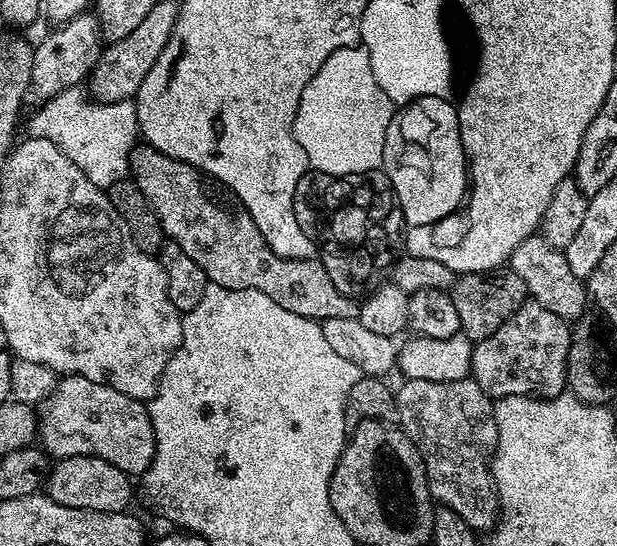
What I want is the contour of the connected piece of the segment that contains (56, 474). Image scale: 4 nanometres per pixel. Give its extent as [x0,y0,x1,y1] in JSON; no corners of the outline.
[44,456,134,512]

